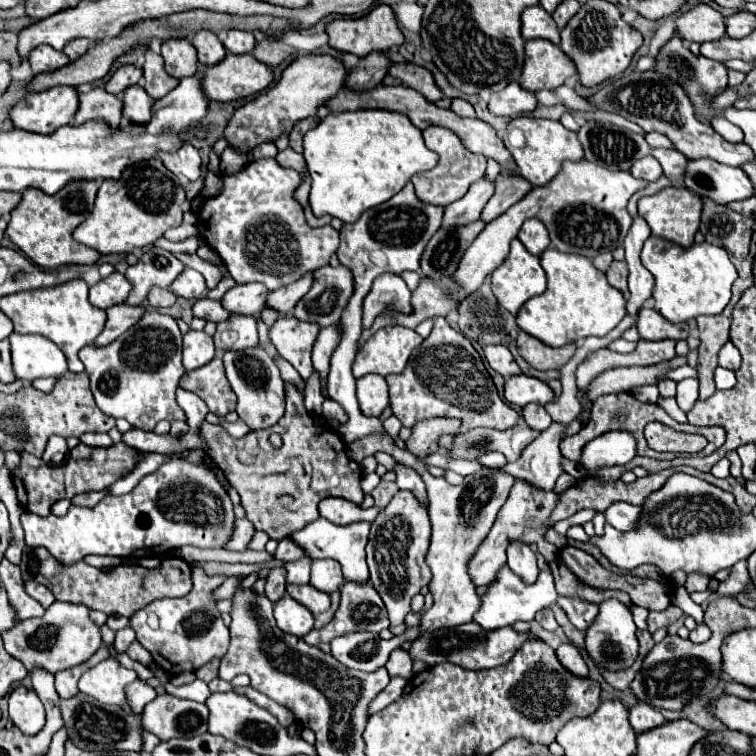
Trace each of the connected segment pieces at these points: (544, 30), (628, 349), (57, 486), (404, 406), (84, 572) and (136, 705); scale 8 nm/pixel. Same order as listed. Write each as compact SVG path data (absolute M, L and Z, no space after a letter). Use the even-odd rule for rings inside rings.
M528 7L522 13L522 37L524 39L550 39L552 43L560 43L560 31L550 13L542 7Z
M616 339L608 345L608 349L618 353L631 353L637 346L636 342L626 341L625 339Z
M78 443L70 451L64 465L48 467L42 459L28 455L28 453L22 453L22 463L12 473L12 483L18 491L18 501L22 503L22 507L26 507L26 511L36 513L36 515L48 515L50 507L58 499L72 499L76 493L84 493L84 491L108 489L124 473L130 473L142 455L146 455L146 453L142 453L134 447L128 447L124 443L114 443L108 449L88 447L84 443Z
M438 317L434 321L432 333L422 341L420 347L416 347L416 351L412 351L406 369L398 375L388 375L386 381L390 387L392 413L402 421L404 427L412 427L414 423L418 423L422 419L430 419L430 417L458 417L458 419L462 419L462 431L468 431L474 427L510 429L510 427L514 427L514 423L518 419L516 409L498 397L494 381L488 375L488 371L486 371L480 355L472 347L472 343L460 331L454 331L446 323L444 317Z
M36 547L32 549L38 573L36 581L46 585L58 601L70 601L70 603L82 603L86 607L98 609L106 615L124 615L130 617L140 607L146 607L148 603L164 597L184 597L192 589L192 575L190 565L182 561L180 557L166 557L158 569L144 569L140 565L118 565L112 571L100 571L96 567L86 565L84 561L72 565L72 567L58 567L52 559L48 549Z
M138 681L138 683L134 683L134 685L128 685L128 699L130 699L130 707L132 707L132 711L134 711L134 713L138 713L138 715L142 713L144 705L146 705L146 703L150 703L154 697L156 697L154 687L146 685L144 681Z

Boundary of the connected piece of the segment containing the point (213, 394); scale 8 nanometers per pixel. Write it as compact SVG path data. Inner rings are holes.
M214 357L200 369L188 371L180 379L180 387L194 391L218 417L224 417L236 409L236 395L224 375L224 363L220 357Z

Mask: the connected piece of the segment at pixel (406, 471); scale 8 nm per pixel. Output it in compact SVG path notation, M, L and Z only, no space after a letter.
M396 463L394 467L394 473L396 473L396 483L400 489L408 489L412 491L422 503L428 503L426 499L426 487L424 487L424 481L418 477L418 473L402 463Z

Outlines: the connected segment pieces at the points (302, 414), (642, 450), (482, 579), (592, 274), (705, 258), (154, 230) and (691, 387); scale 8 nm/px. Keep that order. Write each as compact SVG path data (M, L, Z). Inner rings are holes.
M286 383L286 413L282 415L282 419L274 425L268 427L264 431L250 431L248 435L234 439L230 437L220 425L210 425L210 423L202 423L200 427L200 437L206 443L206 455L224 471L226 479L230 481L230 485L238 491L238 495L242 497L242 507L246 509L246 517L254 523L254 527L258 531L266 531L272 539L282 539L292 535L294 531L300 531L302 527L306 527L308 523L312 523L318 517L318 503L324 497L344 497L352 503L362 503L364 501L364 493L360 489L360 477L362 477L362 467L348 459L346 455L346 445L342 443L342 439L338 437L338 433L334 433L332 429L326 429L318 423L320 419L310 415L304 407L304 393L300 389L296 389L292 383ZM270 433L280 433L282 435L282 449L274 449L268 443L268 435ZM268 463L280 463L280 471L272 473Z
M622 391L622 393L608 393L608 395L600 395L596 401L594 401L594 407L592 407L592 413L590 413L590 421L586 423L586 427L582 427L576 435L570 435L564 439L564 443L560 443L560 451L566 459L572 459L572 461L578 461L580 459L580 451L584 447L584 443L588 443L590 439L606 433L606 431L630 431L634 437L636 437L636 449L638 449L638 455L646 455L646 457L654 457L654 459L674 459L676 455L674 453L658 453L654 449L650 449L646 445L646 439L644 439L644 425L650 423L650 421L660 421L676 431L684 431L684 433L700 433L708 439L708 445L706 449L702 449L702 453L698 455L710 455L712 451L716 451L718 447L722 447L722 443L726 441L726 431L722 427L696 427L696 425L690 425L690 423L676 423L674 419L668 417L668 413L658 407L658 405L652 405L652 403L642 403L638 401L632 393L628 391Z
M516 479L508 501L504 503L504 507L500 509L500 515L496 517L496 523L490 531L490 535L484 539L484 543L478 547L476 557L472 557L472 563L468 565L472 571L472 581L476 585L486 585L490 581L496 579L496 573L504 567L506 563L506 549L512 541L520 541L520 543L536 543L540 553L546 557L546 561L554 561L558 555L558 547L550 545L548 541L544 541L544 533L548 529L548 515L552 513L552 507L556 505L558 495L554 491L542 491L536 489L534 485L526 483L524 479Z
M548 247L542 255L542 269L548 277L548 289L526 301L526 305L516 315L518 327L528 335L540 339L550 347L562 347L566 343L596 335L604 337L610 333L626 315L624 295L608 285L608 279L602 271L594 267L588 257L562 253L554 247Z
M650 237L648 243L644 243L644 249L642 249L642 263L656 277L656 285L654 285L654 293L652 293L654 309L662 317L666 317L670 323L684 323L684 321L696 319L700 315L718 315L720 311L724 311L724 307L730 301L732 283L738 277L736 267L732 265L732 261L728 257L728 251L724 247L716 247L716 245L710 245L710 243L692 245L690 249L682 249L682 247L678 247L670 241L662 241L664 247L656 249L656 243L658 243L658 239Z
M160 159L128 165L120 179L104 179L94 209L74 231L74 239L96 249L101 255L129 254L136 247L152 245L166 233L166 229L176 227L182 221L186 191L182 185L176 185L176 179L178 177L168 171Z
M682 379L678 383L678 393L676 393L678 407L688 413L692 405L698 401L698 379Z

